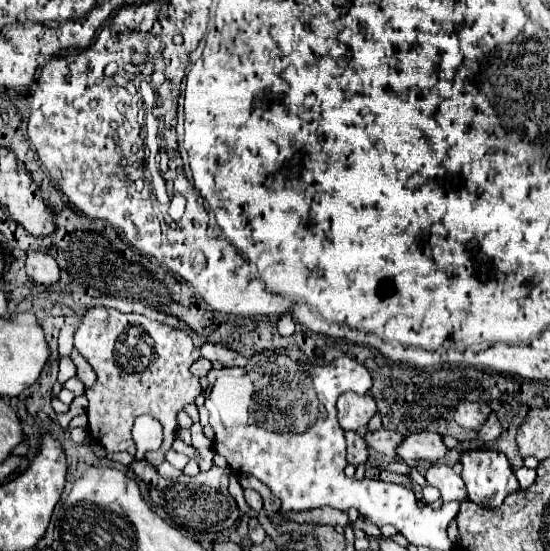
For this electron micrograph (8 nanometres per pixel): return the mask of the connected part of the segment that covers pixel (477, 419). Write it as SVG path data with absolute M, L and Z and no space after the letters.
M461 402L455 408L455 422L461 428L477 432L489 418L489 412L491 412L491 408L485 402Z

